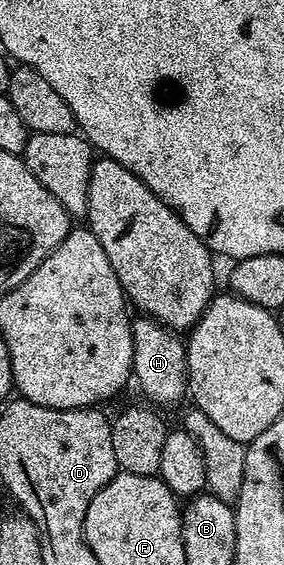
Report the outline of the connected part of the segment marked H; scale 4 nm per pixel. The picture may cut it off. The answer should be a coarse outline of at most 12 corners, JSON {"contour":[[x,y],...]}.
{"contour":[[145,315],[130,322],[133,380],[155,406],[188,393],[186,341]]}

